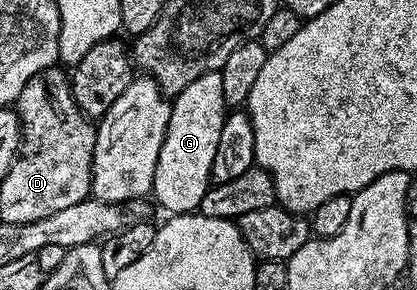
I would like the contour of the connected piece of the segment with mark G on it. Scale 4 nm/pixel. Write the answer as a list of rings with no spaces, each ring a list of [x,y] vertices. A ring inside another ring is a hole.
[[[211,71],[186,85],[182,93],[171,100],[172,112],[166,129],[166,137],[162,141],[162,149],[158,153],[158,165],[154,169],[154,181],[151,194],[172,215],[187,215],[199,208],[202,197],[212,183],[212,166],[214,153],[218,150],[218,137],[222,134],[222,125],[226,114],[226,104],[222,93],[222,77],[219,71]]]

